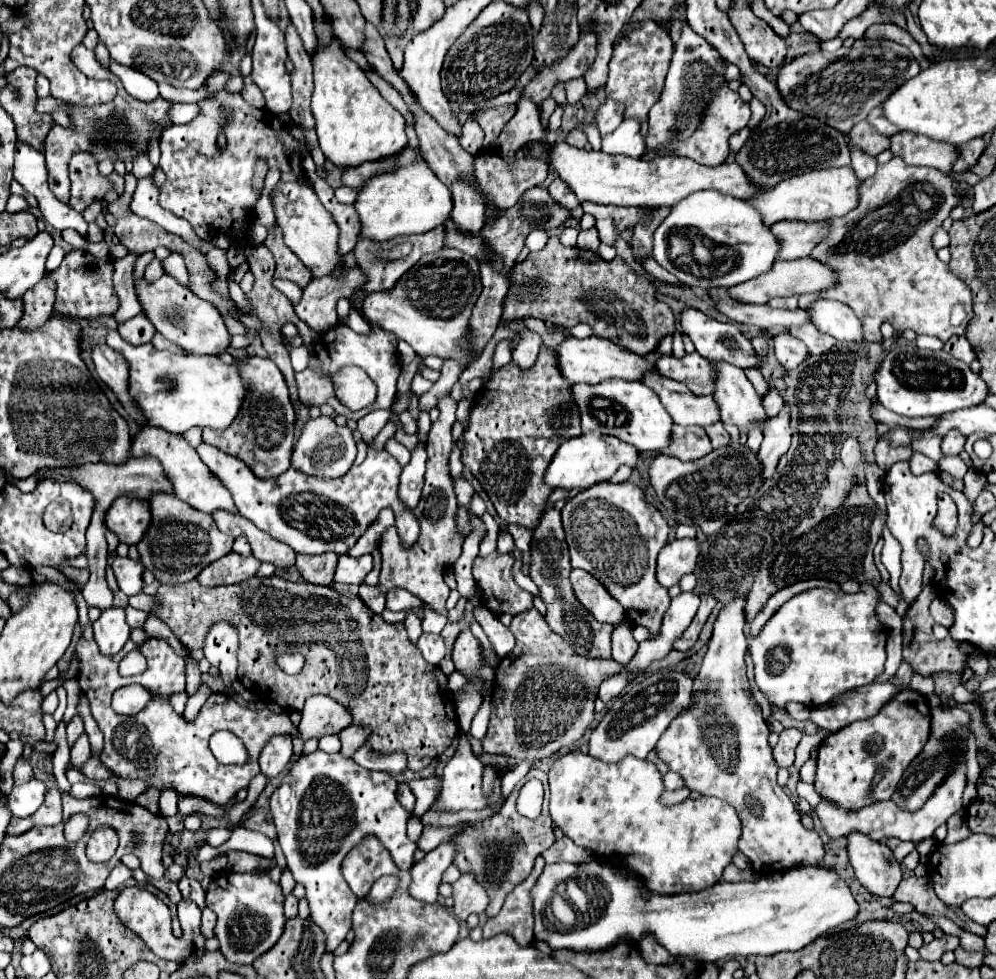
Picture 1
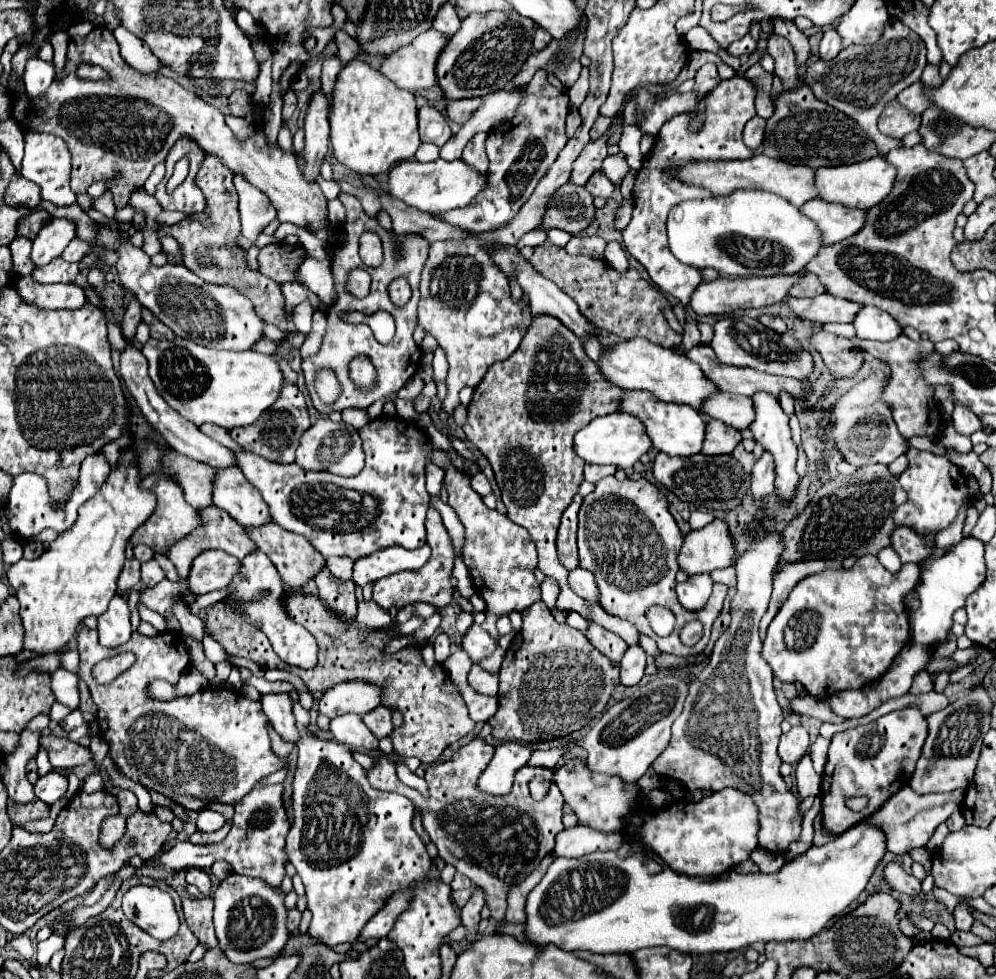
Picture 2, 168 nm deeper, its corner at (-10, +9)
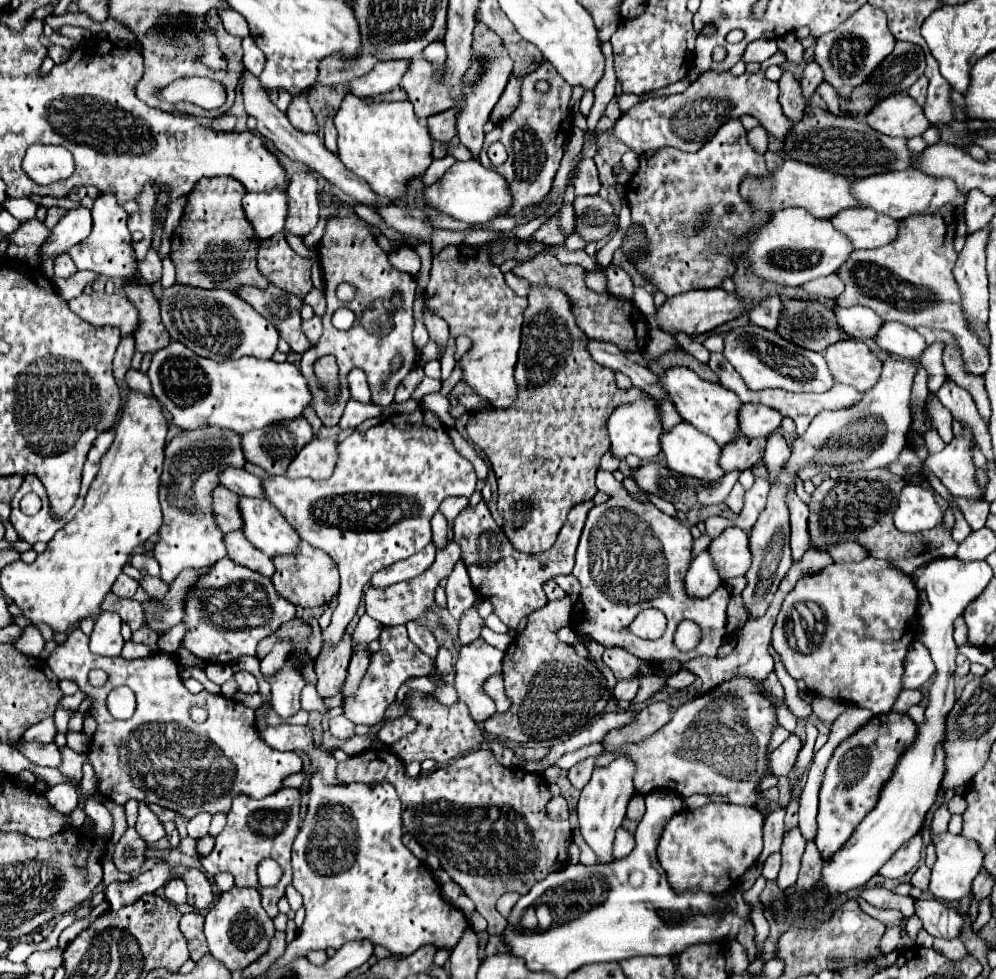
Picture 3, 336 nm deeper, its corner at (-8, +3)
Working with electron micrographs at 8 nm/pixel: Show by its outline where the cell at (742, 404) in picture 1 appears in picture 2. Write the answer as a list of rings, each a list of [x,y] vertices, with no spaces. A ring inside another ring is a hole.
[[[755,392],[753,394],[753,410],[755,410],[755,420],[751,422],[751,432],[755,436],[755,440],[763,446],[763,450],[771,452],[775,458],[775,472],[777,472],[777,480],[775,480],[775,492],[779,498],[783,500],[791,500],[795,496],[795,488],[799,482],[799,474],[795,472],[795,462],[797,462],[797,446],[791,440],[791,432],[789,432],[789,416],[781,410],[779,400],[775,400],[775,396],[767,394],[767,392]]]

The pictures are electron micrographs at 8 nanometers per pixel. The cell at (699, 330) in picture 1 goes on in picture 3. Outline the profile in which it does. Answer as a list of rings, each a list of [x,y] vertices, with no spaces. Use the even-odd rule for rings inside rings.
[[[739,326],[725,336],[725,358],[743,376],[751,390],[781,388],[787,392],[827,392],[833,388],[835,380],[827,368],[823,354],[793,346],[785,342],[775,332],[757,326]]]

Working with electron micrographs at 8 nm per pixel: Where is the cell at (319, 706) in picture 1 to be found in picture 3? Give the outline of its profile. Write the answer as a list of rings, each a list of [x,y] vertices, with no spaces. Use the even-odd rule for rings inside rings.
[[[393,626],[393,628],[383,628],[381,636],[379,636],[381,648],[379,652],[371,654],[371,664],[367,668],[365,678],[359,684],[359,690],[355,694],[355,698],[345,698],[343,700],[343,710],[345,716],[355,722],[355,724],[367,724],[373,726],[377,724],[387,706],[395,700],[399,686],[409,680],[409,678],[421,678],[427,676],[433,680],[433,684],[437,686],[441,682],[441,676],[435,672],[435,662],[433,658],[429,658],[427,654],[423,654],[407,636],[407,628],[405,626]]]

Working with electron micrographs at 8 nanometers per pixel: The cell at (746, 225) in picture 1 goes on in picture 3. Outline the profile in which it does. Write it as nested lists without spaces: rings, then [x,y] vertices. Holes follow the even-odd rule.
[[[785,208],[775,212],[763,228],[749,234],[749,248],[745,256],[751,260],[757,276],[783,286],[803,286],[813,278],[829,276],[839,270],[853,250],[851,240],[829,220],[815,218],[801,208]]]

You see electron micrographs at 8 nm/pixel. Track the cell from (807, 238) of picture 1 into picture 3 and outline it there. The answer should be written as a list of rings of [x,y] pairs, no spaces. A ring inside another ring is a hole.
[[[871,208],[845,210],[831,222],[837,224],[837,230],[843,230],[855,248],[879,248],[893,242],[899,234],[899,220]]]

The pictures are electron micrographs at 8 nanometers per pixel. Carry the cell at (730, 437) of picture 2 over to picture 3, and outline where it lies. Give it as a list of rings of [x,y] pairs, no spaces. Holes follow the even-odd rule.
[[[737,438],[733,446],[725,446],[721,450],[721,468],[725,472],[733,470],[753,470],[757,464],[763,464],[763,450],[765,450],[765,438],[749,440],[749,438]]]

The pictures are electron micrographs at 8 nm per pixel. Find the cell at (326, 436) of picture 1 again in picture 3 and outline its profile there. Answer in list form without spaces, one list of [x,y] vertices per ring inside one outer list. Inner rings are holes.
[[[319,438],[319,440],[311,440],[309,446],[305,446],[297,458],[289,464],[287,468],[287,478],[313,478],[313,480],[327,480],[333,474],[333,468],[337,464],[337,442],[329,440],[329,438]]]

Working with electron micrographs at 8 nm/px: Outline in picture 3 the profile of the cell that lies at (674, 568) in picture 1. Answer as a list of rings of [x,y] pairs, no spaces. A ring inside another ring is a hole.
[[[737,528],[725,530],[721,538],[715,538],[709,546],[713,554],[713,562],[723,580],[745,576],[751,568],[751,552],[749,552],[749,534]]]

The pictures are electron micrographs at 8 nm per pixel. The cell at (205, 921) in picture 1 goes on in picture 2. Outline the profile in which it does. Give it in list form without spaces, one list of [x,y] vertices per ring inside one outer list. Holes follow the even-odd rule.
[[[187,894],[181,896],[183,898],[183,912],[185,912],[185,920],[191,928],[191,932],[209,948],[217,946],[217,938],[215,938],[215,930],[213,930],[213,910],[214,901],[211,897],[199,898],[193,900]]]

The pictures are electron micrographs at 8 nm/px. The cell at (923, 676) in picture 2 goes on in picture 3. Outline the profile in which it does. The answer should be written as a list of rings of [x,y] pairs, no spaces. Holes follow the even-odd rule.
[[[903,690],[897,698],[897,702],[893,704],[893,710],[895,712],[907,712],[907,708],[913,704],[919,704],[921,698],[923,698],[923,694],[919,690]]]

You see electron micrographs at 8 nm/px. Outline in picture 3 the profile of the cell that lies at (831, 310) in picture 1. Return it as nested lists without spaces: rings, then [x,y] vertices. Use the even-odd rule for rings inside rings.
[[[885,322],[885,326],[881,326],[875,342],[889,354],[895,356],[903,356],[903,358],[921,358],[921,354],[927,348],[925,338],[899,322]]]

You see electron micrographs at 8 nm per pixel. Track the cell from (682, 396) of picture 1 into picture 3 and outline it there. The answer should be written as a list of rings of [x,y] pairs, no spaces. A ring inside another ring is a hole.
[[[745,404],[741,408],[741,432],[753,438],[765,438],[769,432],[775,432],[781,426],[781,412],[763,404]]]

